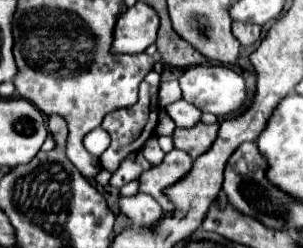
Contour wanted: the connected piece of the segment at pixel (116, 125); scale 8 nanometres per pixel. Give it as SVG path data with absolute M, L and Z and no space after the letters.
M150 71L150 73L144 77L142 85L140 85L140 99L138 99L138 103L132 105L130 109L118 109L118 111L114 111L114 113L110 113L110 115L104 117L102 129L106 129L106 131L110 133L112 143L110 143L110 147L102 153L100 165L102 165L104 169L108 169L110 173L114 173L114 171L120 167L120 163L122 163L130 153L140 151L142 145L154 135L154 129L156 129L156 125L158 125L158 111L160 111L160 105L158 105L158 79L160 79L158 73L156 73L156 71Z

